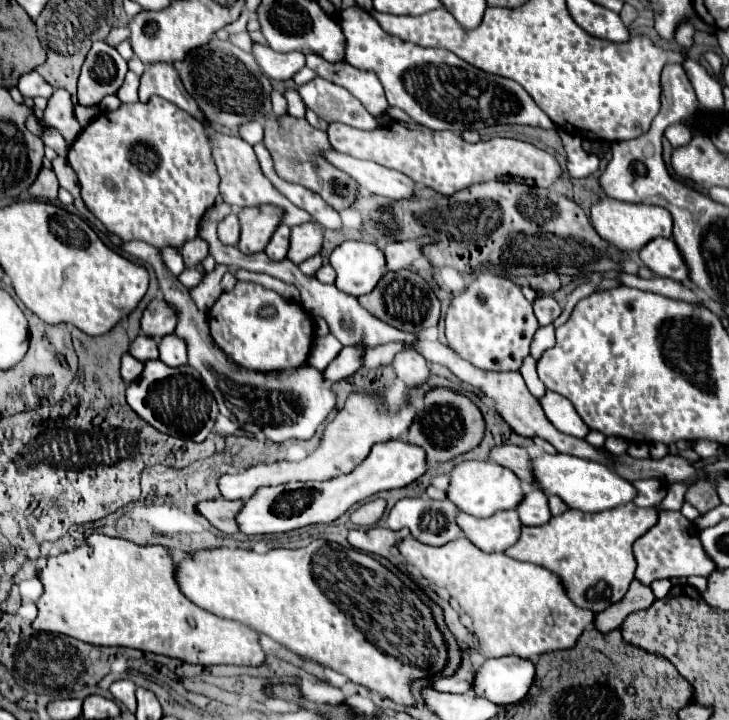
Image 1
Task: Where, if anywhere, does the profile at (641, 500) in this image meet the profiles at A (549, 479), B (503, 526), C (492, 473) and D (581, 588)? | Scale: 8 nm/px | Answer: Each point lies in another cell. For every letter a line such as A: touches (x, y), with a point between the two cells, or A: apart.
A: touches (634, 491)
B: apart
C: apart
D: touches (644, 506)

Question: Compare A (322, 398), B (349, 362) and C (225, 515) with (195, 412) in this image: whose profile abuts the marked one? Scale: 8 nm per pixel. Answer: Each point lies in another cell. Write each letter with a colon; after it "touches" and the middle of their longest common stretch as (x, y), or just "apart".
A: touches (203, 380)
B: apart
C: apart

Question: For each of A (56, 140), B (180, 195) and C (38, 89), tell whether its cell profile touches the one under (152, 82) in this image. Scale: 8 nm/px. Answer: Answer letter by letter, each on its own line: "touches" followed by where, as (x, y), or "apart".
A: apart
B: touches (179, 108)
C: apart

